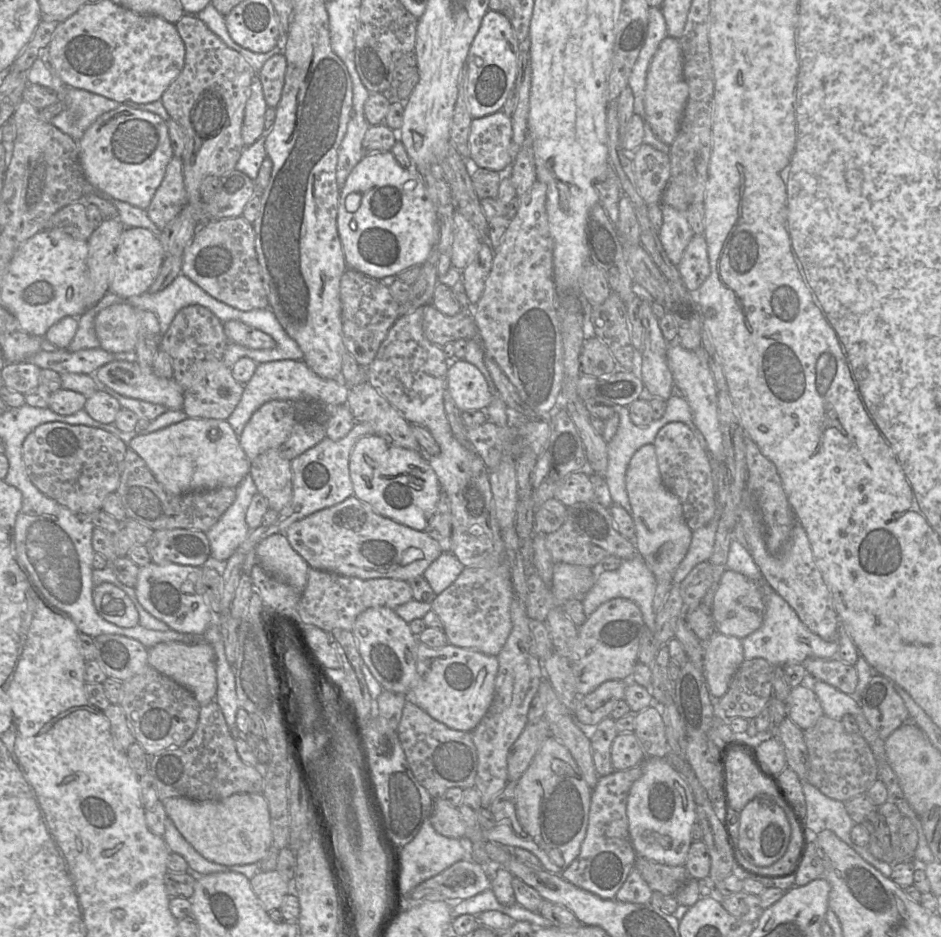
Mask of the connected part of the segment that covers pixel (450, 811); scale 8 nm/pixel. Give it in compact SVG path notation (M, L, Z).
M444 798L434 799L429 818L433 828L440 835L455 839L464 838L466 827L458 808Z

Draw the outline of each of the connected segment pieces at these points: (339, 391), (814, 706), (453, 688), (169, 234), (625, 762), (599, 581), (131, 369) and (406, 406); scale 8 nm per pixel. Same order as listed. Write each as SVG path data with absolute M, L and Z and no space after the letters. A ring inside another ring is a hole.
M280 360L259 363L257 364L256 371L251 379L244 385L242 397L232 414L228 417L227 421L231 425L235 434L239 437L253 413L269 401L290 400L317 403L324 406L325 411L329 412L329 408L347 404L348 392L349 388L344 383L344 377L343 382L321 378L301 360Z
M803 685L791 688L785 704L787 717L802 730L812 727L824 715L816 694Z
M417 638L416 676L406 696L408 701L412 701L431 718L448 728L471 732L490 707L497 671L497 656L451 644L433 649Z
M184 14L176 23L185 45L184 67L170 83L161 102L184 132L183 178L186 204L161 230L159 240L166 256L183 256L201 225L200 186L207 176L222 177L235 169L245 144L241 130L249 89L256 72L245 58L229 48L195 15Z
M634 732L618 734L611 746L611 763L614 770L633 768L646 758Z
M635 556L629 560L622 560L618 569L613 571L598 570L594 585L581 601L583 612L588 617L601 604L615 598L626 598L634 602L640 609L645 626L655 632L656 613L653 610L653 599L656 591L656 579L644 560Z
M109 362L94 373L95 377L117 393L134 399L160 404L168 410L183 410L184 390L174 378L161 378L153 373L152 367L141 368L137 362Z
M424 307L401 316L390 329L377 355L367 367L367 382L370 383L410 424L426 428L440 447L437 456L421 454L434 470L441 487L450 503L452 530L451 551L464 567L474 565L500 565L504 559L501 529L495 517L495 507L489 482L488 469L477 452L464 448L454 437L444 409L444 392L449 368L443 347L435 346L427 340L423 332Z

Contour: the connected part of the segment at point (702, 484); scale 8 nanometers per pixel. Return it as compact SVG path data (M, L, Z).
M671 422L658 431L653 445L662 482L679 498L688 527L694 531L705 526L714 517L717 503L712 470L697 438L684 423Z

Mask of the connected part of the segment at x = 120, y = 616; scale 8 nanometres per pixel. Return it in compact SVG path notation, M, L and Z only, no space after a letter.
M102 583L93 588L93 603L97 613L105 621L121 628L139 625L138 611L120 588L111 583Z

